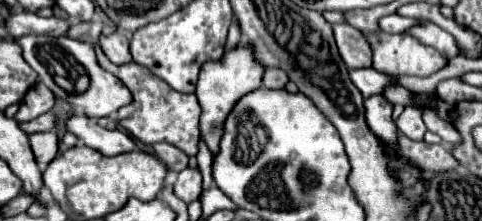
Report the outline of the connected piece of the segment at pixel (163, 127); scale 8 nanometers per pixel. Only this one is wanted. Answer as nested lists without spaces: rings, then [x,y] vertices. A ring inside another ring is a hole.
[[[95,46],[95,52],[97,52],[99,66],[105,68],[107,72],[115,74],[133,94],[133,102],[119,108],[119,112],[117,112],[119,126],[125,128],[135,140],[139,140],[143,144],[151,146],[155,142],[169,142],[169,144],[185,150],[187,156],[195,156],[197,142],[199,142],[199,116],[201,116],[201,106],[197,102],[197,96],[171,90],[171,86],[167,86],[161,78],[157,78],[147,68],[143,68],[135,62],[127,62],[127,64],[119,64],[119,66],[109,62],[109,58],[101,54],[99,46]]]

